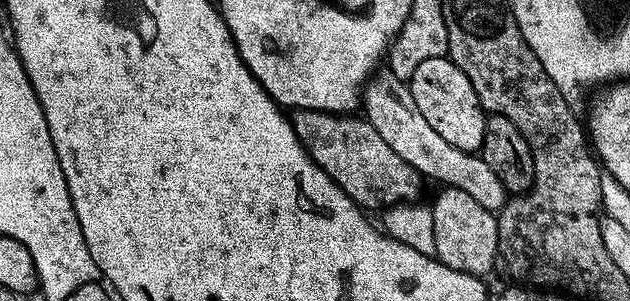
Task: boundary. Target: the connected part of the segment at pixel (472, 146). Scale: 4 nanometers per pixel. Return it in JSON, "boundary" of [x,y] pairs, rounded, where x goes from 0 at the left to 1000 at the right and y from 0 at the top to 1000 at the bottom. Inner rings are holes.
{"boundary":[[[694,193],[678,213],[670,213],[662,246],[656,249],[657,269],[651,276],[657,316],[662,322],[660,372],[670,359],[667,382],[676,372],[673,405],[679,419],[689,412],[686,432],[719,488],[744,512],[760,502],[765,475],[773,475],[773,375],[759,336],[756,299],[749,299],[749,272],[730,233],[725,209],[714,193]]]}

